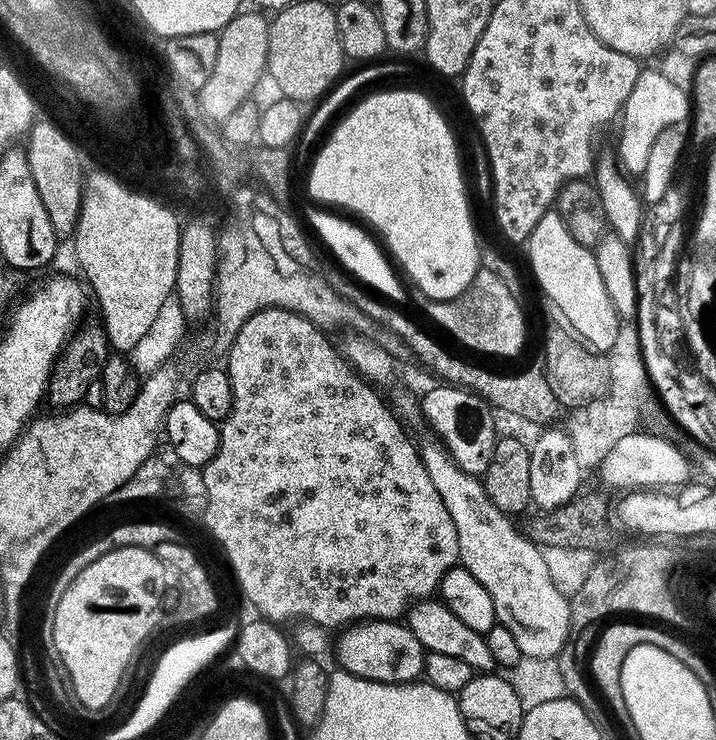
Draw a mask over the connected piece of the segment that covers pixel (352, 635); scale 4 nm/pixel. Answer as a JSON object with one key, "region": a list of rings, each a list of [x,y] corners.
{"region":[[[362,620],[345,627],[337,636],[334,640],[334,651],[339,667],[360,680],[373,680],[379,684],[411,684],[424,675],[426,653],[422,642],[414,638],[407,623]]]}

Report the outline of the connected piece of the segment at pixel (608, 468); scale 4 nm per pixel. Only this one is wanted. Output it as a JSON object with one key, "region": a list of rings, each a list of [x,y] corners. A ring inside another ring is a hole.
{"region":[[[637,430],[614,443],[613,448],[609,450],[598,467],[598,474],[610,487],[622,488],[621,490],[672,490],[675,484],[684,484],[691,478],[692,468],[694,472],[693,461],[691,464],[679,450],[675,443],[660,435],[648,430]]]}

